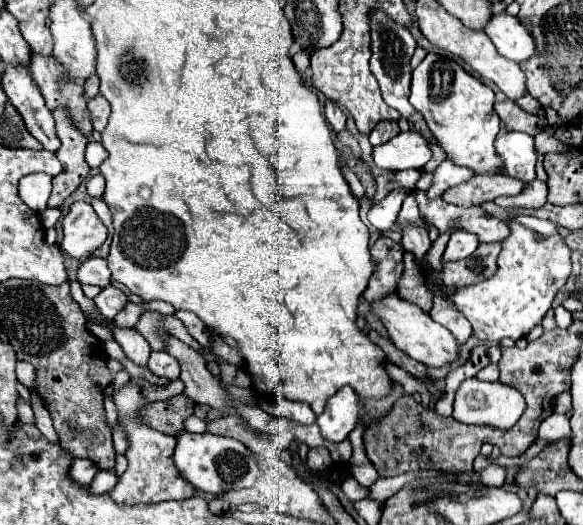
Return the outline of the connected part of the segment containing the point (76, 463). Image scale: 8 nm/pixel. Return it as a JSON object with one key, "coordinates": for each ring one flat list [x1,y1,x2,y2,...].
{"coordinates":[[74,459,72,461,72,467,68,471,68,477,72,481,76,481,78,485,90,485,94,475,98,473,98,467,92,463,92,461,86,461,86,459]]}

